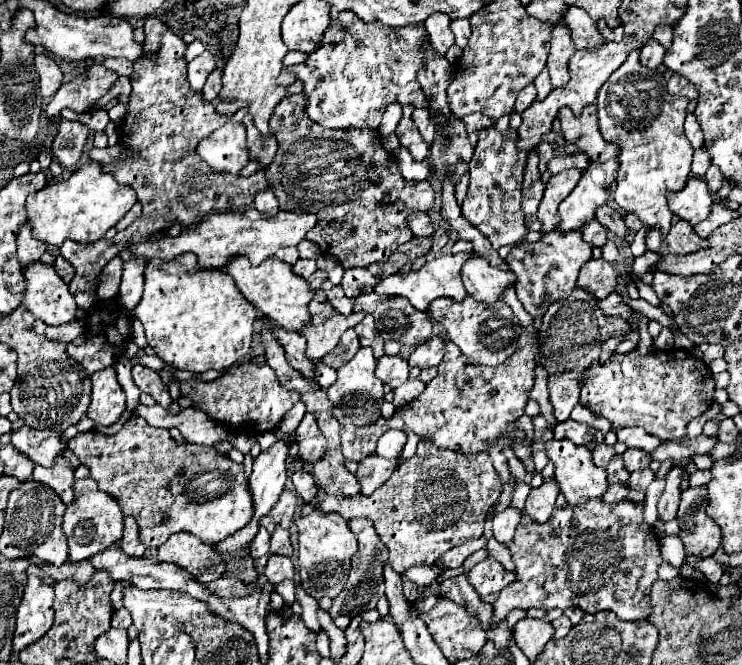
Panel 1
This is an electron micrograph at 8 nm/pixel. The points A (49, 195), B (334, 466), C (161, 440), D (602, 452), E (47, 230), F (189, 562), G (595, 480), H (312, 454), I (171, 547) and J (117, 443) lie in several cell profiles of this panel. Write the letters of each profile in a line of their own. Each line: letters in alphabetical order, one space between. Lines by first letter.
A E
B
C J
D
F I
G
H

